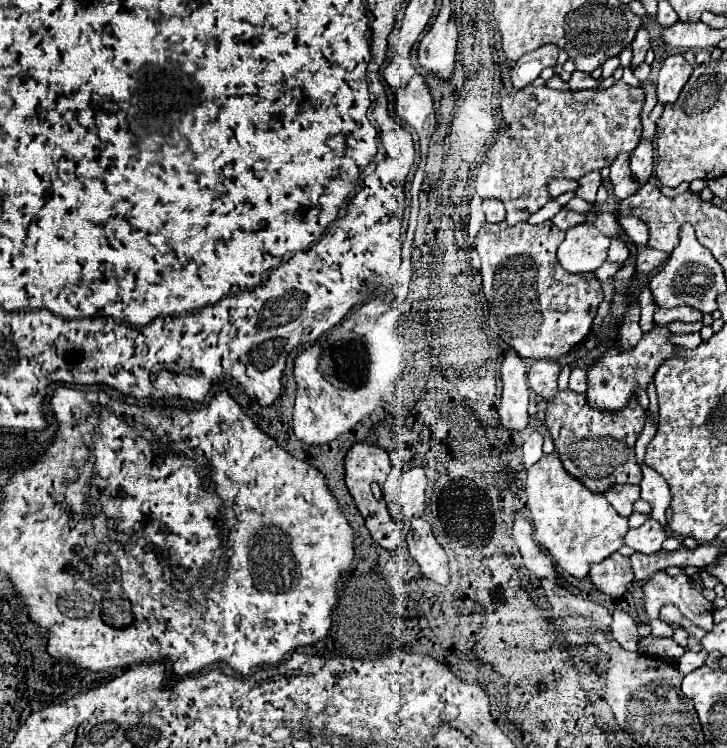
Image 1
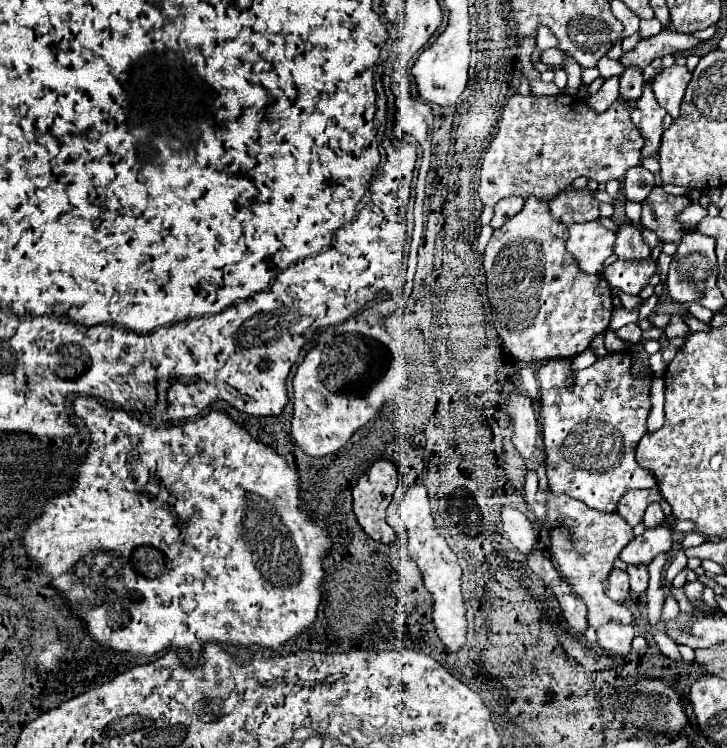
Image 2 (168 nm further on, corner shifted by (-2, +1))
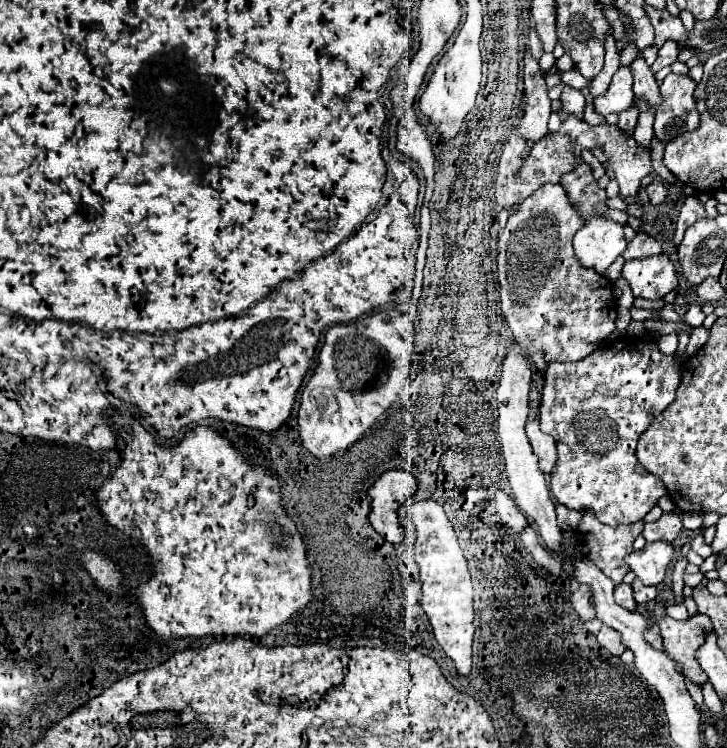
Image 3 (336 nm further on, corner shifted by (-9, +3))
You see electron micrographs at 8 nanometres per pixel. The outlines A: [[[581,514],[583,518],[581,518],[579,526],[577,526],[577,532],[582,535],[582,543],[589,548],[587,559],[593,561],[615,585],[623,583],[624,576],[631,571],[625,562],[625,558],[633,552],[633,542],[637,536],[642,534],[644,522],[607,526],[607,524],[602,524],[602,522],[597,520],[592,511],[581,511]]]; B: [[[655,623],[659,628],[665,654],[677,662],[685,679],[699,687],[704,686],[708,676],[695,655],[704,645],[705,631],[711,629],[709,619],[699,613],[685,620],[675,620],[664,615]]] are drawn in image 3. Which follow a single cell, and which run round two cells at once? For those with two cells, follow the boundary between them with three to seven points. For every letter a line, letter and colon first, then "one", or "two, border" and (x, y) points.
A: one
B: one

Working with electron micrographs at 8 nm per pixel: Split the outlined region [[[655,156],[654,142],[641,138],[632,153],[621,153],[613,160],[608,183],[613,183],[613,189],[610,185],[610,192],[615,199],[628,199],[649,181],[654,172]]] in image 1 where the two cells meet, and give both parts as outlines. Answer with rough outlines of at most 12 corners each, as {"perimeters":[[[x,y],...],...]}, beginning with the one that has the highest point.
{"perimeters":[[[641,138],[629,154],[630,170],[638,186],[654,172],[654,142]],[[628,153],[613,160],[610,192],[620,201],[640,189],[630,170]]]}

